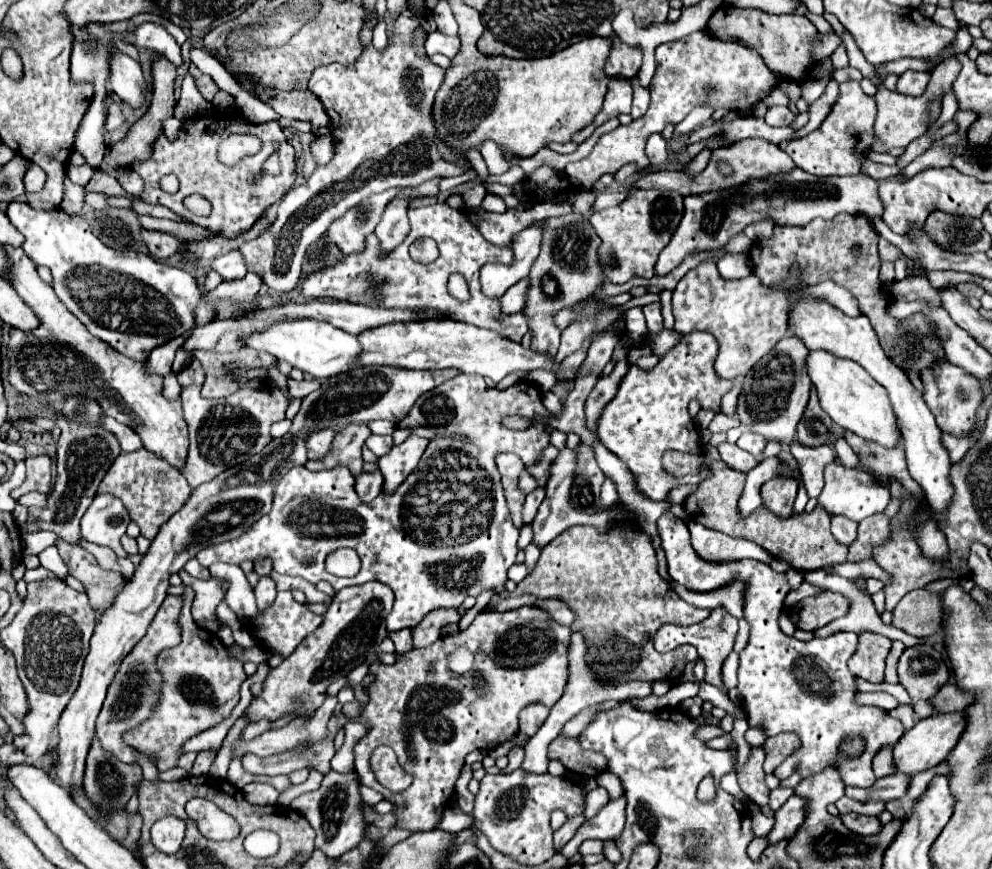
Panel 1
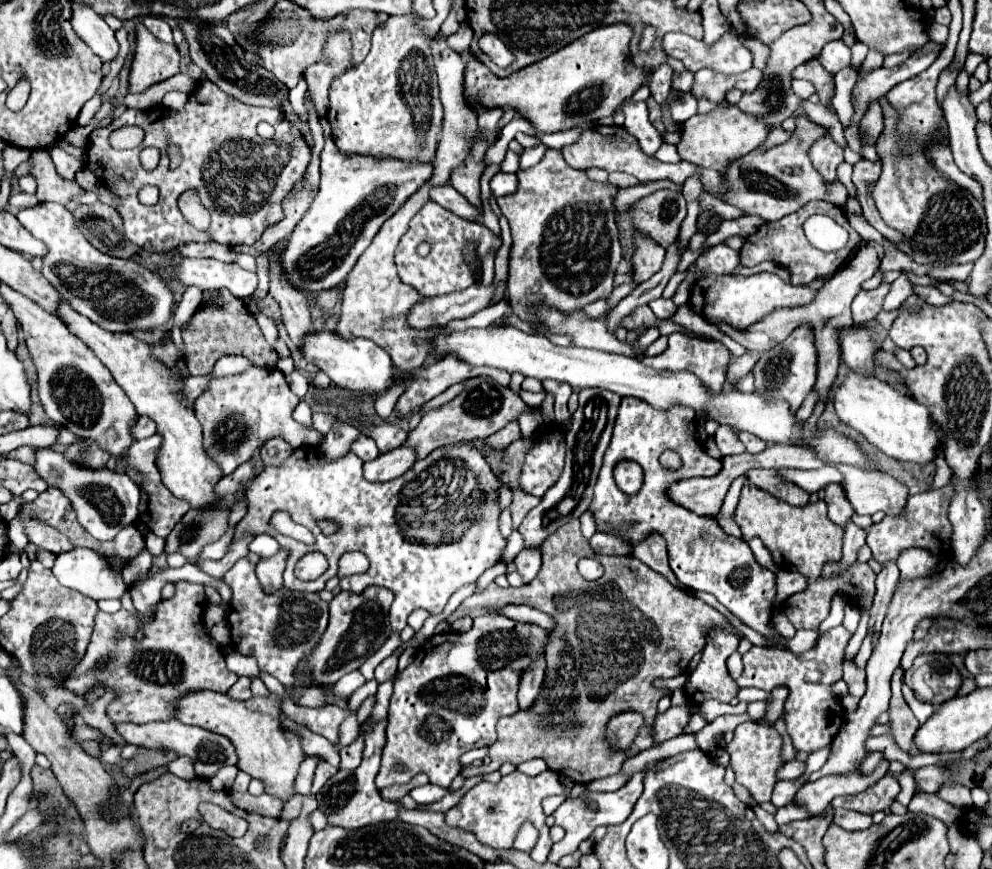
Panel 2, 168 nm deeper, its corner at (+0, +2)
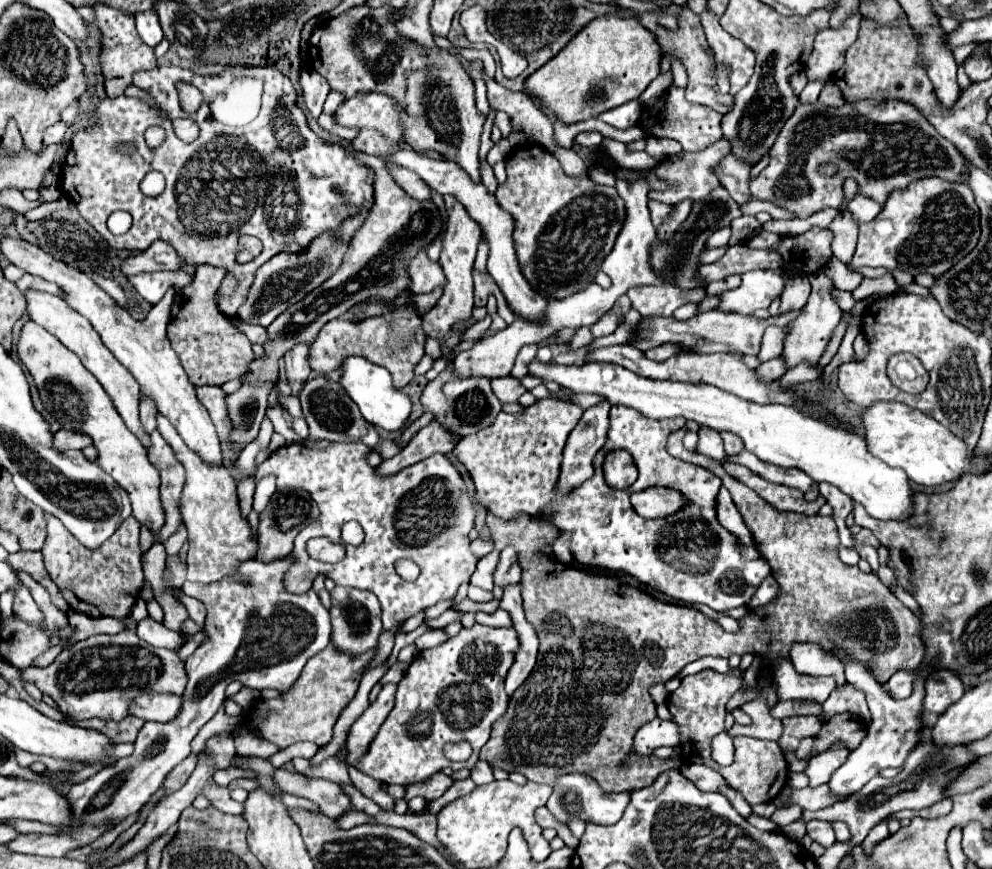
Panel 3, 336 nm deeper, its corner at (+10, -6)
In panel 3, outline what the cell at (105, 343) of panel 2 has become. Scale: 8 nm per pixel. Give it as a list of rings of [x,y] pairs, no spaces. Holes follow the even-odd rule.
[[[156,414],[158,432],[170,444],[176,454],[176,460],[182,462],[186,470],[186,480],[180,494],[180,514],[184,526],[188,530],[188,574],[186,580],[190,582],[204,582],[210,584],[222,576],[234,576],[238,562],[250,560],[256,554],[256,542],[250,538],[250,526],[240,516],[236,484],[230,476],[230,470],[224,466],[208,466],[194,450],[186,446],[182,436],[170,426],[170,420],[162,414]]]

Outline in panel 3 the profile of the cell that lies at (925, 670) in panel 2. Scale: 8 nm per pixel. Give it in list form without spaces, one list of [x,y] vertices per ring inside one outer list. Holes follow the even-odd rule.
[[[946,668],[930,672],[924,680],[924,688],[926,688],[924,712],[934,712],[934,714],[946,712],[946,708],[966,692],[960,678]]]

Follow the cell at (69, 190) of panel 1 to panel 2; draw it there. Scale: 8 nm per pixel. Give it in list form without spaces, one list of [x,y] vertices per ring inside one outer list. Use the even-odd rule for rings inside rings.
[[[52,148],[52,150],[50,150],[50,156],[52,156],[52,160],[54,160],[56,168],[58,168],[58,174],[60,174],[62,178],[74,178],[74,174],[84,166],[82,160],[74,158],[72,154],[64,152],[62,148]]]

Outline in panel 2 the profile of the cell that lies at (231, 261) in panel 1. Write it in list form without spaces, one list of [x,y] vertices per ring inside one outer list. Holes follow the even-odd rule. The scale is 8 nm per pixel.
[[[184,258],[174,272],[178,282],[182,282],[186,288],[198,286],[204,292],[228,288],[238,298],[250,296],[258,286],[256,272],[248,272],[238,264],[224,264],[220,260]]]

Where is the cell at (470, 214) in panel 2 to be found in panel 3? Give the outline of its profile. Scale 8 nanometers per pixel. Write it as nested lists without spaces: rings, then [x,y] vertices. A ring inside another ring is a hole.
[[[390,166],[390,174],[394,178],[394,182],[412,198],[416,200],[432,200],[430,188],[426,186],[426,182],[422,182],[416,174],[410,174],[410,170],[402,170],[400,166]]]

